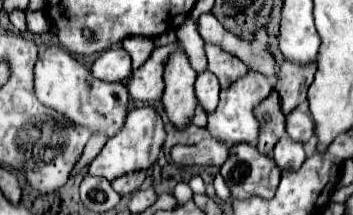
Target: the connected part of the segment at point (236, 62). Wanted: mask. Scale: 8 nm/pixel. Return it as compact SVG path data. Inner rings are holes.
M206 44L204 50L208 56L208 70L218 76L222 88L232 84L232 80L236 80L238 76L244 76L244 72L248 70L240 58L232 56L216 44Z

